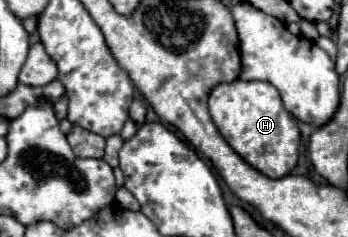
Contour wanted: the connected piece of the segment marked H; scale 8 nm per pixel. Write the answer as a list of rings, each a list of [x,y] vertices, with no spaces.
[[[236,79],[214,87],[208,97],[208,107],[220,135],[246,163],[270,179],[280,179],[292,173],[298,163],[300,129],[296,119],[284,109],[274,85],[266,81]]]

